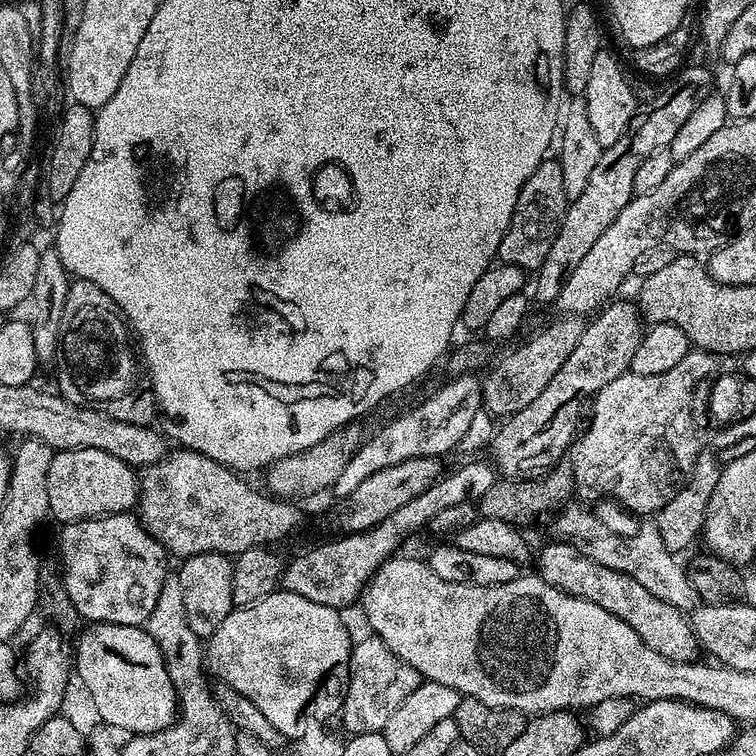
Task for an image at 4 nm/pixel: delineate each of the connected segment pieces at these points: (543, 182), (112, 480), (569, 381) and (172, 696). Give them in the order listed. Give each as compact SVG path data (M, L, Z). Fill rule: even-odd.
M546 158L538 166L538 170L534 170L534 174L526 178L526 186L522 186L522 194L518 194L510 226L500 243L499 263L520 267L523 270L538 270L546 254L550 254L554 238L558 238L558 230L562 226L562 218L569 203L566 185L562 182L562 166L559 159Z
M106 450L57 451L50 462L47 475L47 495L51 519L57 520L57 525L77 524L79 520L96 520L100 516L117 516L120 512L131 513L138 504L138 476L131 464L114 458L114 454L106 454Z
M613 299L603 305L585 323L584 332L571 351L570 358L566 359L558 374L547 383L546 390L530 406L507 417L495 429L495 436L490 443L490 460L503 479L539 478L557 467L560 458L563 454L565 457L577 437L581 427L580 411L583 408L585 411L586 405L596 393L614 382L614 378L629 371L631 358L638 350L642 337L642 317L639 307L633 301L631 304L628 300L620 299Z
M92 622L74 644L74 672L82 676L94 698L102 718L112 726L122 726L133 734L145 732L161 732L163 728L172 727L177 715L176 691L170 682L170 674L166 674L166 666L154 638L140 626L122 626L121 624L105 624Z

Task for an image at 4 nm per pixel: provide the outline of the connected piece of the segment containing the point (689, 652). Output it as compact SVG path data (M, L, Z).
M563 542L551 543L540 552L540 579L563 592L569 592L571 596L594 602L602 606L602 610L610 610L610 614L622 618L622 622L626 622L626 626L630 626L630 630L634 630L634 634L638 634L638 638L642 638L642 642L646 642L650 650L658 650L662 658L670 658L683 664L697 659L698 641L684 613L654 598L654 594L650 594L646 586L634 582L634 578L586 558L574 546Z

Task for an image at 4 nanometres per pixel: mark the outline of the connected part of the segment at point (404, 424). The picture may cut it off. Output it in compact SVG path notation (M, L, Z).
M457 375L455 378L452 378L456 380L442 385L433 396L426 397L417 408L412 409L405 416L398 417L397 420L386 425L381 432L374 433L369 440L367 437L346 462L346 466L343 467L342 472L335 480L332 487L333 494L335 493L338 498L349 496L350 493L353 493L358 488L359 483L364 482L366 478L370 478L372 474L378 474L380 470L386 470L390 466L398 466L402 462L413 460L414 458L422 458L423 456L439 457L441 455L440 452L453 451L457 444L462 442L463 435L469 429L475 412L482 408L482 384L479 379L475 380L472 376L475 375Z

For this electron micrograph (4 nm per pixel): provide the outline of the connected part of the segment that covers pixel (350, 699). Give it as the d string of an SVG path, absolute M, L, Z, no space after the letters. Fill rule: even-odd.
M368 634L365 640L357 639L352 646L352 657L348 667L348 686L344 690L342 717L344 728L348 734L366 734L367 732L383 732L386 722L390 722L390 714L418 690L422 677L414 666L402 662L398 654L394 654L375 634Z

